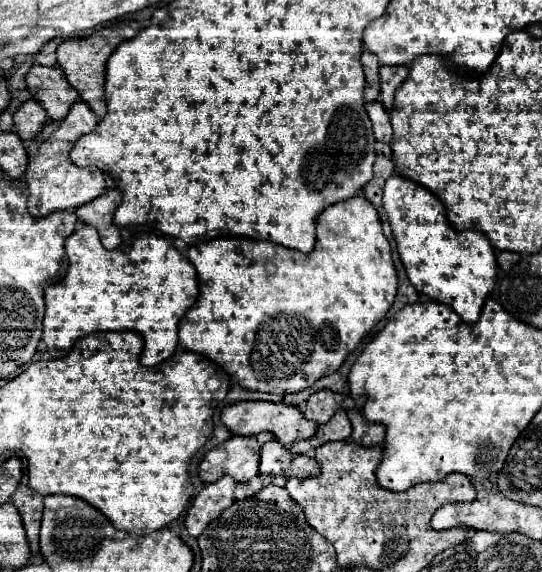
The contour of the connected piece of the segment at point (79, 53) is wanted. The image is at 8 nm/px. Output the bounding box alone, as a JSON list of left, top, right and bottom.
[56,27,138,119]

